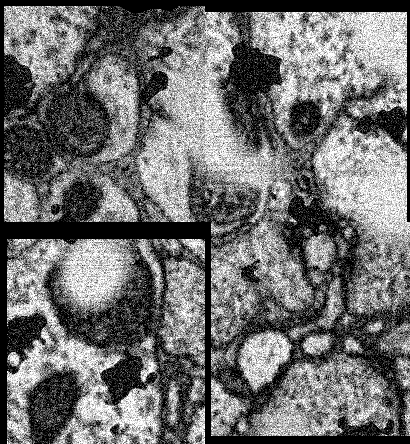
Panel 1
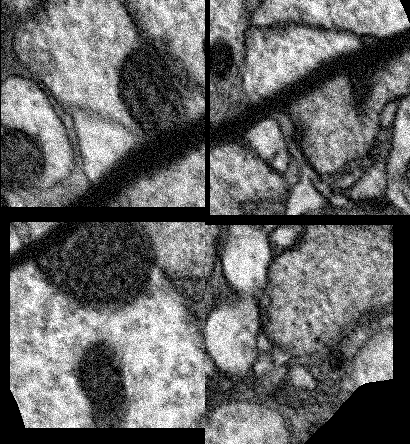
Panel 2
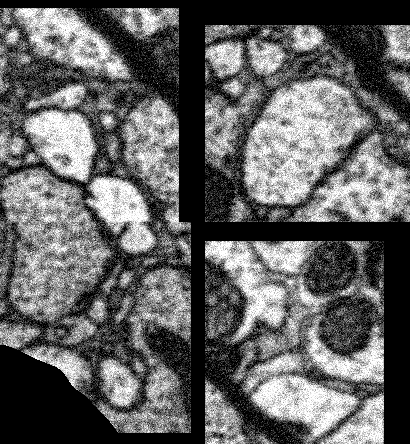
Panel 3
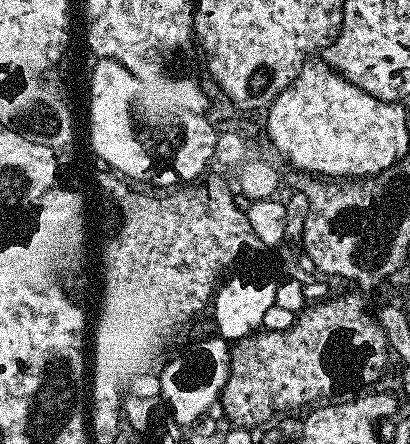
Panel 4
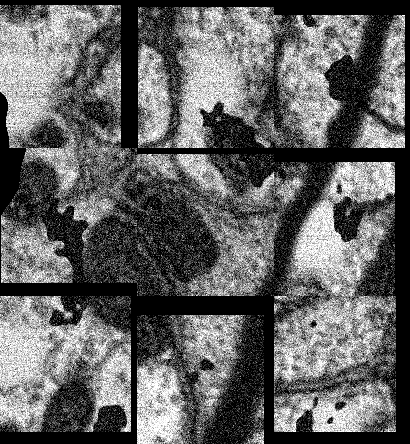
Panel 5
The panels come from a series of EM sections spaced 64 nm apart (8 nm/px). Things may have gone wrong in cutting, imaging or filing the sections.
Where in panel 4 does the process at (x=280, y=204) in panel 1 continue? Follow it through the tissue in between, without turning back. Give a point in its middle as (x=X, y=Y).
(x=229, y=150)

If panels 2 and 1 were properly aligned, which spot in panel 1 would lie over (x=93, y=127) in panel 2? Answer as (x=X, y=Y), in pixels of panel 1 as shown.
(x=164, y=122)

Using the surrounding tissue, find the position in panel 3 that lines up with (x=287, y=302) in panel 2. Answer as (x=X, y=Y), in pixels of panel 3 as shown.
(x=49, y=207)

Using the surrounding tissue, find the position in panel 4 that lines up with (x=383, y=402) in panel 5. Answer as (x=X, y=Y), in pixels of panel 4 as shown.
(x=396, y=402)

